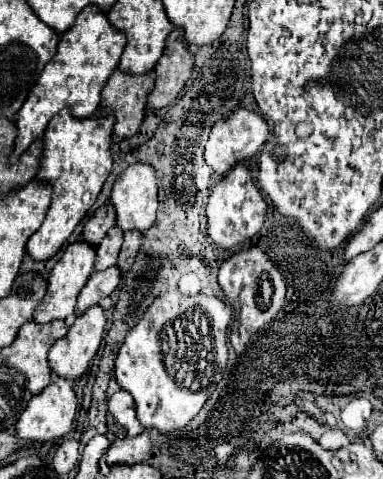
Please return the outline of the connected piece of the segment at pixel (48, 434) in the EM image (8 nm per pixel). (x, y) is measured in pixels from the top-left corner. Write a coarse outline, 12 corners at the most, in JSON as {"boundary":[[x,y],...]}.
{"boundary":[[57,377],[29,399],[17,437],[49,441],[71,431],[77,395]]}

